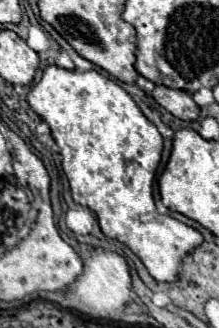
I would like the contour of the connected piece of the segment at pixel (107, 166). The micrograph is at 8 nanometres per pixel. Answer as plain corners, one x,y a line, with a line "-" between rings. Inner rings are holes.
48,65
42,73
42,79
30,89
26,99
30,109
50,125
52,137
60,147
62,169
68,177
72,199
84,207
90,207
98,215
102,233
130,247
156,281
176,281
182,257
202,243
202,235
182,221
156,211
152,183
162,157
162,135
154,123
142,115
134,99
120,85
98,71
68,71

